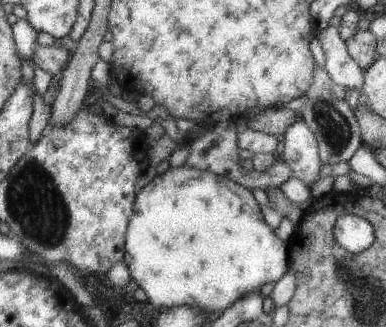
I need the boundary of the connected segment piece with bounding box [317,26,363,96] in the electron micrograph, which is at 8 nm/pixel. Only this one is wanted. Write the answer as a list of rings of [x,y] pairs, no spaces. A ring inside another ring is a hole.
[[[327,26],[321,29],[317,39],[325,54],[324,68],[329,80],[335,85],[346,86],[360,96],[363,70],[349,56],[336,28]],[[355,88],[357,91],[354,91]]]

